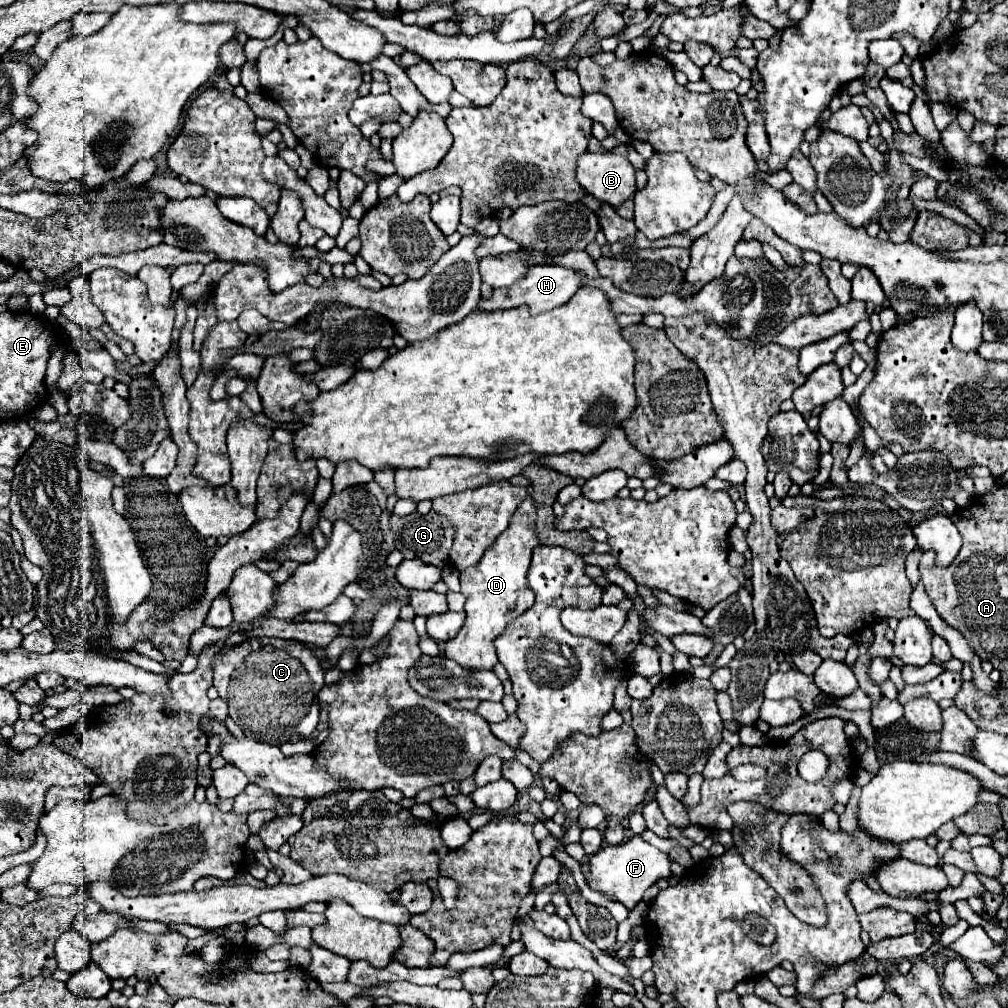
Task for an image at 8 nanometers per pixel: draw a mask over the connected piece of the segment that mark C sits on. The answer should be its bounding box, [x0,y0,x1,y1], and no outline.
[213,637,323,745]

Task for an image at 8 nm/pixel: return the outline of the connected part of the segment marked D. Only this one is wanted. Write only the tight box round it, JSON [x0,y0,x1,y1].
[445,495,539,671]

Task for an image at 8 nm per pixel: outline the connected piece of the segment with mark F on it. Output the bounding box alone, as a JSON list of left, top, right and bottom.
[585,835,671,909]

